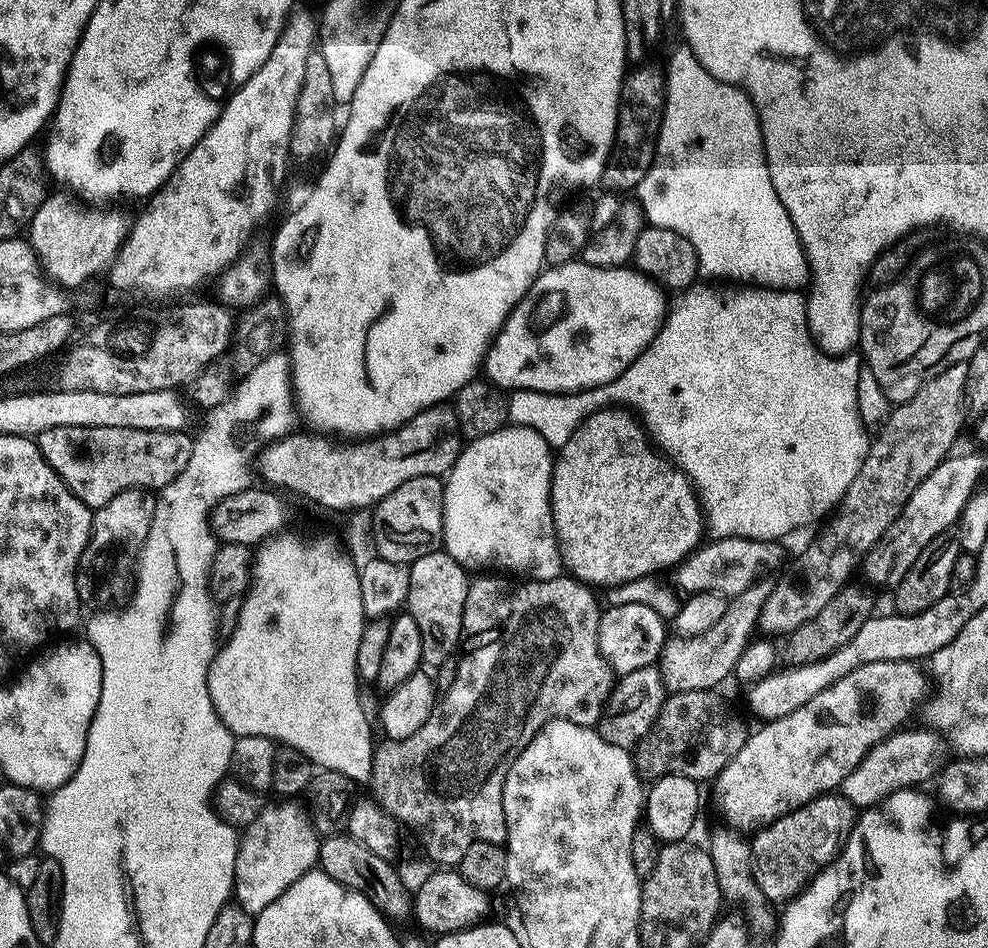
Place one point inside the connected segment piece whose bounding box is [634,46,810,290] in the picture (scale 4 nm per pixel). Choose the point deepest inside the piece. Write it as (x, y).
(710, 182)

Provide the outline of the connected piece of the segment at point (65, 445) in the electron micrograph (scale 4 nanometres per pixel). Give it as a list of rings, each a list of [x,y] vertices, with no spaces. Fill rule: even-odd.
[[[54,426],[54,430],[46,430],[39,438],[40,453],[46,458],[46,462],[50,462],[50,466],[58,475],[66,482],[68,489],[78,497],[86,507],[90,509],[101,508],[106,506],[106,502],[110,502],[110,498],[114,498],[114,494],[122,494],[122,490],[130,490],[131,488],[146,488],[149,490],[159,490],[165,488],[170,482],[174,482],[174,478],[178,478],[178,474],[182,474],[182,470],[186,470],[186,462],[190,462],[190,454],[192,453],[193,437],[187,436],[187,431],[179,430],[171,432],[166,429],[130,429],[122,426],[98,426],[91,428],[90,426]]]

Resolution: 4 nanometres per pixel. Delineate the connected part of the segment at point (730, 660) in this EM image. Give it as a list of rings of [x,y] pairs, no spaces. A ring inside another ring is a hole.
[[[761,578],[742,594],[729,599],[726,614],[722,614],[722,618],[718,618],[718,622],[714,622],[710,630],[697,636],[669,635],[665,639],[658,661],[660,677],[665,689],[669,693],[715,689],[720,686],[716,684],[722,683],[727,676],[731,677],[736,671],[736,663],[742,656],[742,650],[746,650],[746,646],[757,631],[762,606],[766,606],[766,598],[770,598],[773,587],[771,579],[768,581],[767,578]]]

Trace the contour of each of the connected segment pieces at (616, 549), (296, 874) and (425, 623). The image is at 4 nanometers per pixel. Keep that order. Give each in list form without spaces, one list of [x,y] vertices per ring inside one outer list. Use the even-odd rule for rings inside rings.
[[[619,406],[587,416],[555,453],[552,517],[563,567],[596,590],[618,588],[643,576],[655,577],[663,568],[675,569],[701,543],[702,509],[692,481],[671,460],[654,451],[639,419]]]
[[[288,798],[279,802],[281,804],[265,803],[258,818],[243,829],[238,840],[232,875],[234,898],[240,907],[253,914],[266,910],[282,890],[290,890],[302,874],[313,871],[320,859],[322,836],[316,833],[307,810]]]
[[[446,551],[427,552],[412,561],[406,612],[414,618],[414,622],[418,622],[418,634],[422,634],[422,661],[425,665],[439,666],[457,655],[461,647],[462,614],[469,583],[469,573]]]

